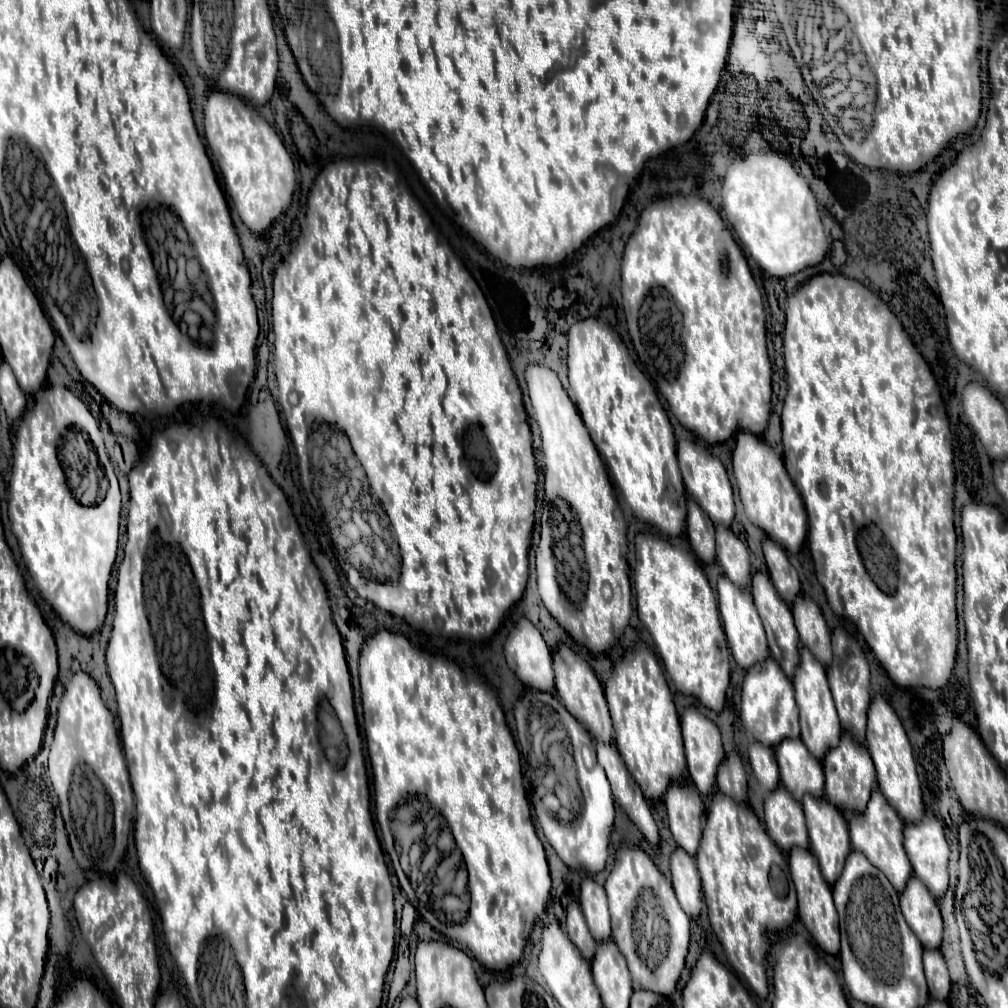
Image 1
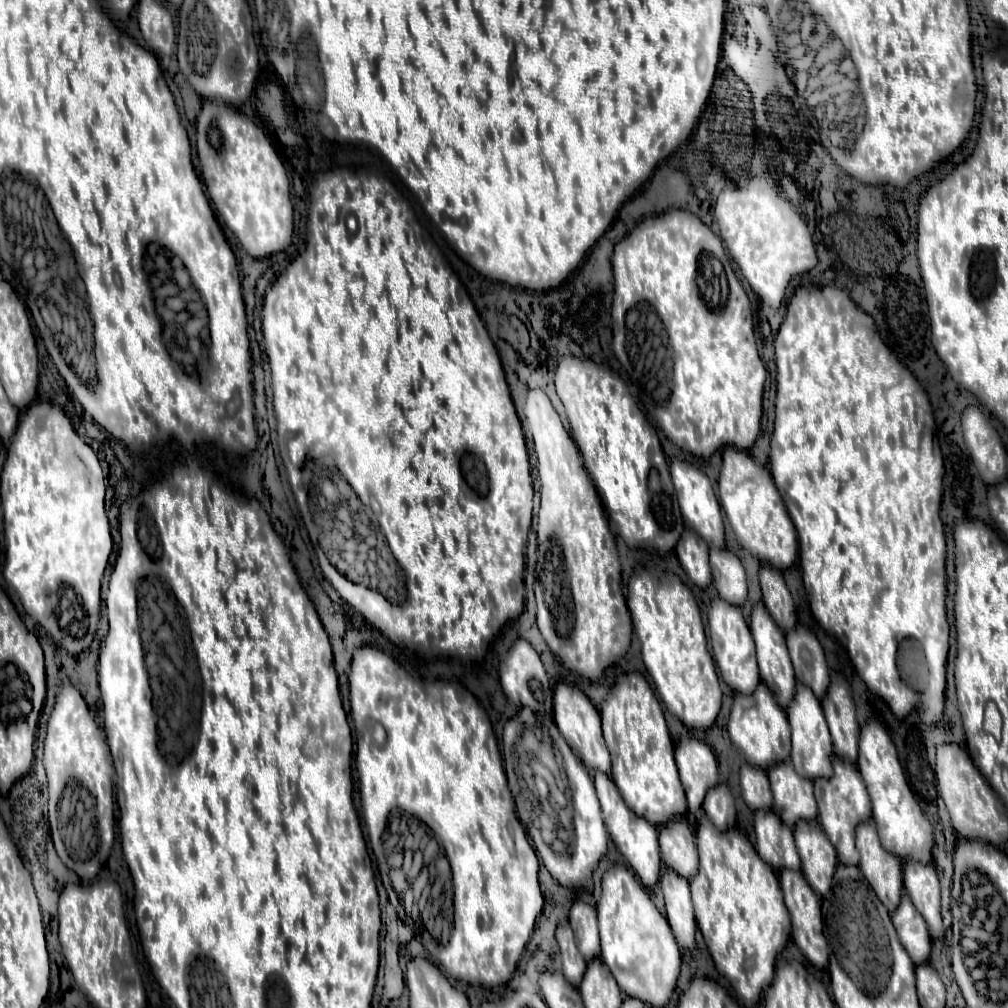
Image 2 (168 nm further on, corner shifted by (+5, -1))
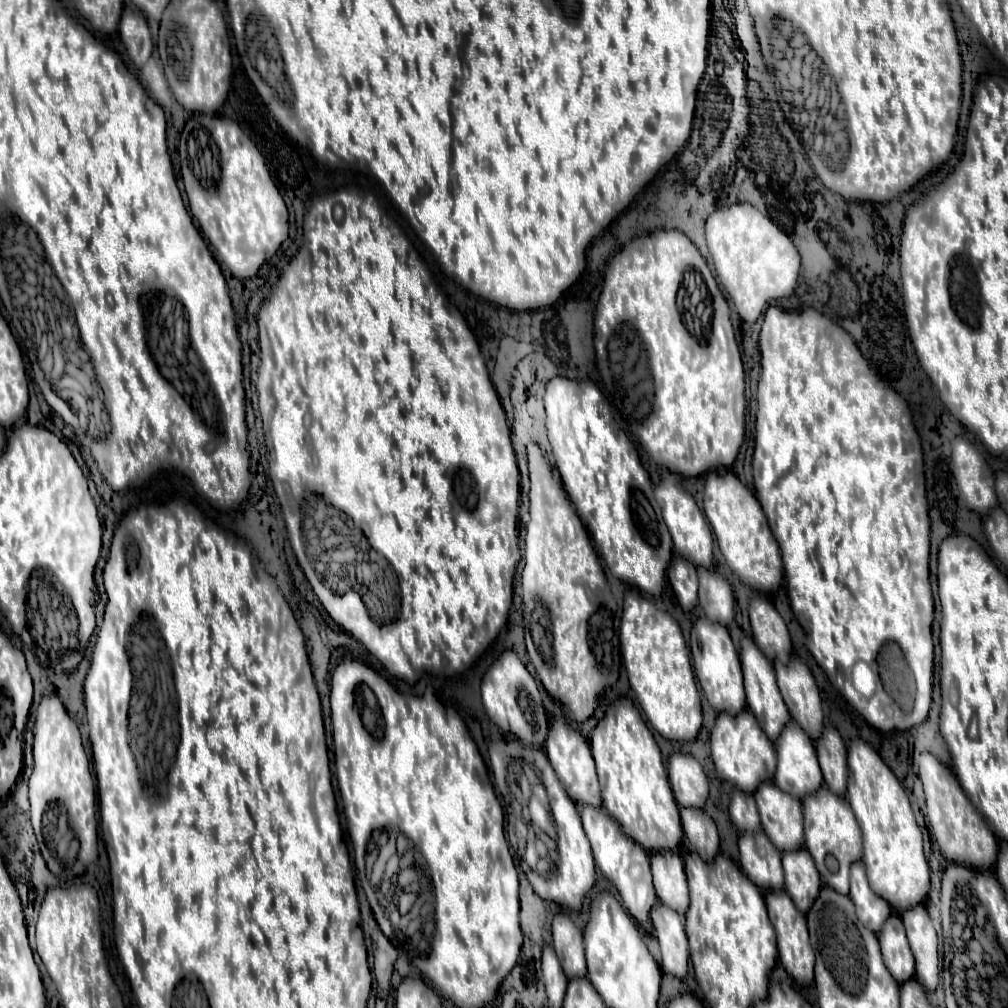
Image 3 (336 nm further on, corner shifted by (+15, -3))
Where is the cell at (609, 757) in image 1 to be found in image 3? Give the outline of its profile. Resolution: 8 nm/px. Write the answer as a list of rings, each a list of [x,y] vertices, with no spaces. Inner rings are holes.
[[[583,807],[581,821],[583,821],[585,835],[591,843],[595,865],[601,869],[603,877],[617,889],[623,907],[637,921],[637,925],[645,931],[645,935],[653,935],[651,909],[657,903],[657,895],[655,895],[653,881],[651,881],[649,853],[641,851],[641,847],[637,847],[631,839],[625,839],[625,835],[621,835],[621,829],[617,827],[617,823],[613,823],[613,819],[609,819],[605,809],[593,811],[593,807]]]

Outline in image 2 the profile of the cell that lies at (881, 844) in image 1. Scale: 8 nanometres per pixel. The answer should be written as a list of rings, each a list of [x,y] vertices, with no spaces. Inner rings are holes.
[[[873,817],[857,827],[855,843],[861,855],[859,867],[863,869],[863,875],[867,877],[869,885],[875,889],[883,905],[887,905],[889,913],[893,913],[903,893],[903,867],[899,857],[883,849]]]

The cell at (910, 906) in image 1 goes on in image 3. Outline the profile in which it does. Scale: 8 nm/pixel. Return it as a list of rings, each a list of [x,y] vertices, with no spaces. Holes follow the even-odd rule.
[[[893,913],[887,919],[887,923],[879,935],[879,945],[881,945],[883,963],[889,969],[889,973],[893,975],[893,979],[897,983],[905,983],[905,981],[913,979],[913,971],[915,971],[913,953],[909,949],[905,929],[903,929],[901,917],[897,913]]]

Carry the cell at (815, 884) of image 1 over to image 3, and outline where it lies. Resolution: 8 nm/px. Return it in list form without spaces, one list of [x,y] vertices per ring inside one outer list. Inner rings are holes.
[[[775,891],[765,895],[765,903],[769,911],[769,921],[777,935],[777,951],[779,951],[781,965],[797,985],[803,985],[803,987],[811,985],[813,983],[813,949],[809,943],[805,915],[801,915],[801,911],[793,907],[793,901],[789,899],[789,895],[785,895],[785,891]]]

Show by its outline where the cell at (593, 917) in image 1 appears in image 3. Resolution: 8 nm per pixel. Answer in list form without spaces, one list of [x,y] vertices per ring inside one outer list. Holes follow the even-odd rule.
[[[557,913],[551,927],[553,949],[561,961],[561,967],[567,979],[585,977],[585,953],[583,953],[583,935],[573,925],[569,915]]]

